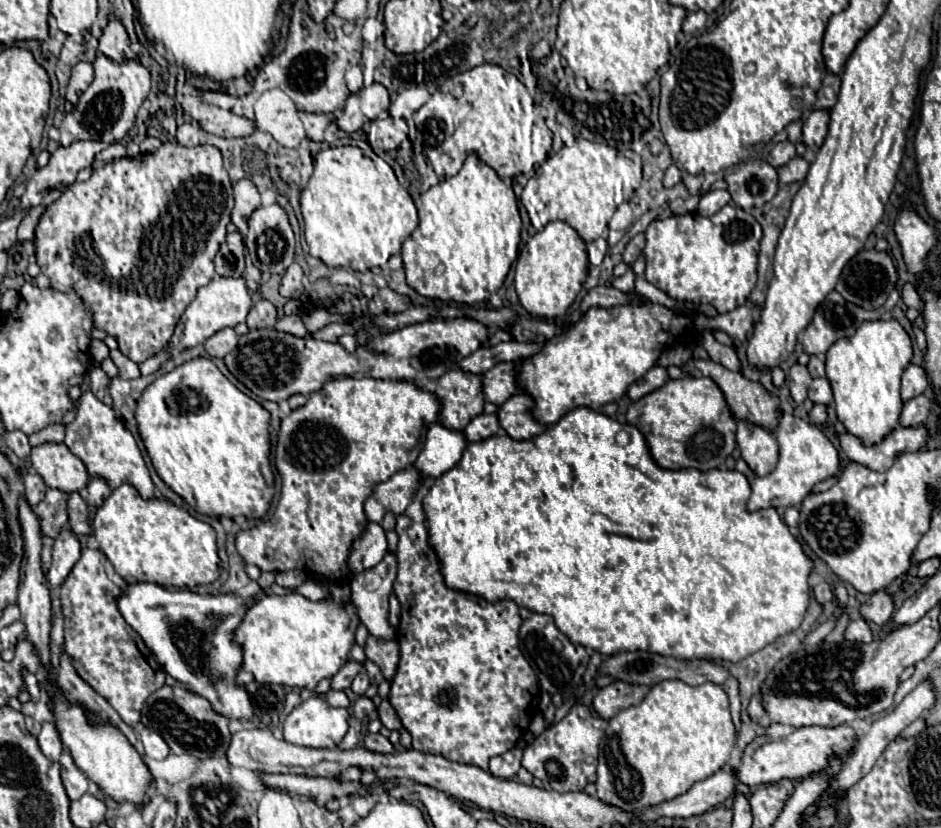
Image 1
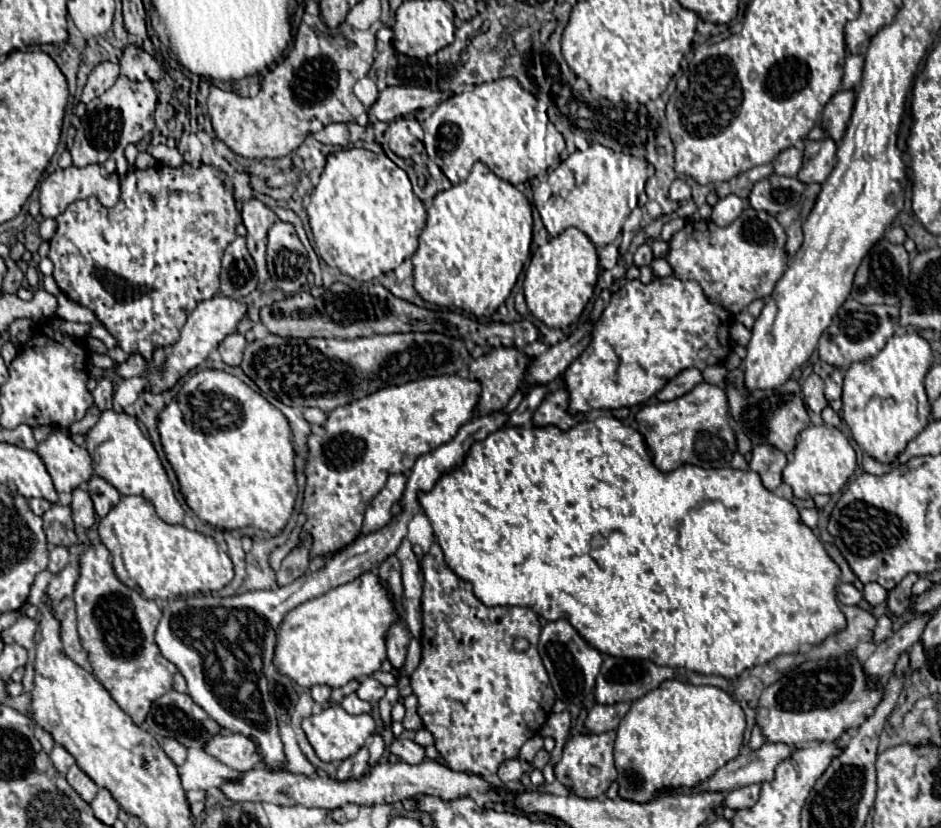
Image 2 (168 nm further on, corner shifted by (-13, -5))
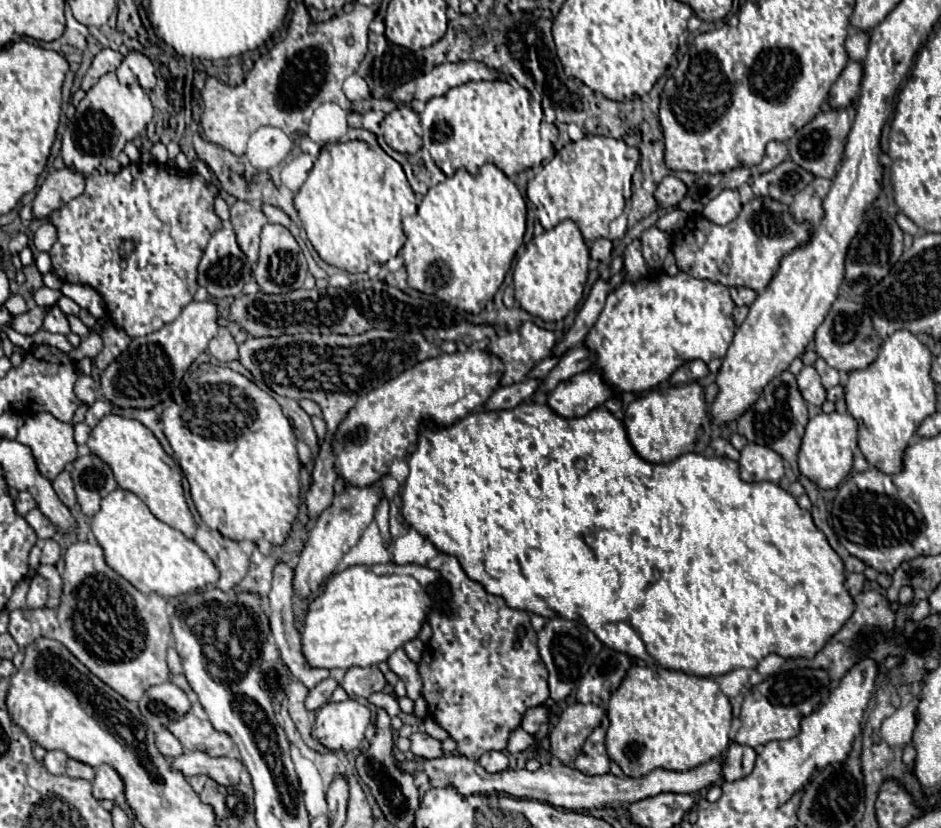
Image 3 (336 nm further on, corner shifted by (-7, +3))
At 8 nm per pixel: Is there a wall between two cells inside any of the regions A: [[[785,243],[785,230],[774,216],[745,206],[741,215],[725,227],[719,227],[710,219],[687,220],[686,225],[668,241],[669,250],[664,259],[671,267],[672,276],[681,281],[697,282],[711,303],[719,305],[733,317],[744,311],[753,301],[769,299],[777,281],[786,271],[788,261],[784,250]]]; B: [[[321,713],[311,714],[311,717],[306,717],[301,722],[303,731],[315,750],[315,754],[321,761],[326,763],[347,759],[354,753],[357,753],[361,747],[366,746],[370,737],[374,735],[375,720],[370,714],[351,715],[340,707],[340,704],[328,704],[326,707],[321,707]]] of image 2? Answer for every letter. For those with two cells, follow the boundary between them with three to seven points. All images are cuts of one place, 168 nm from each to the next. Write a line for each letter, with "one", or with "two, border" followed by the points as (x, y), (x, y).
A: one
B: one

